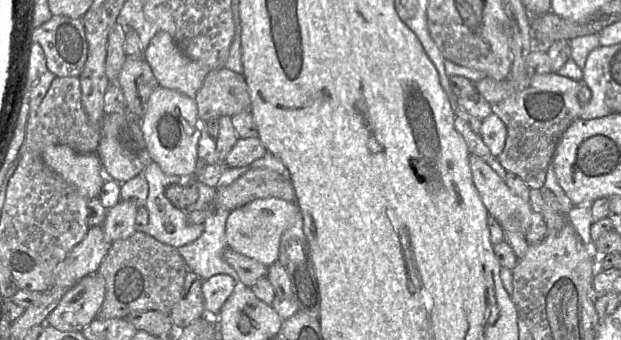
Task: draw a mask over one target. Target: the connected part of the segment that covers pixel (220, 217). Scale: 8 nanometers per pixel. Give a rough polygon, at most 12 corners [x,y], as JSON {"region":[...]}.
{"region":[[228,211],[207,218],[202,235],[177,248],[202,281],[239,275],[224,259]]}

